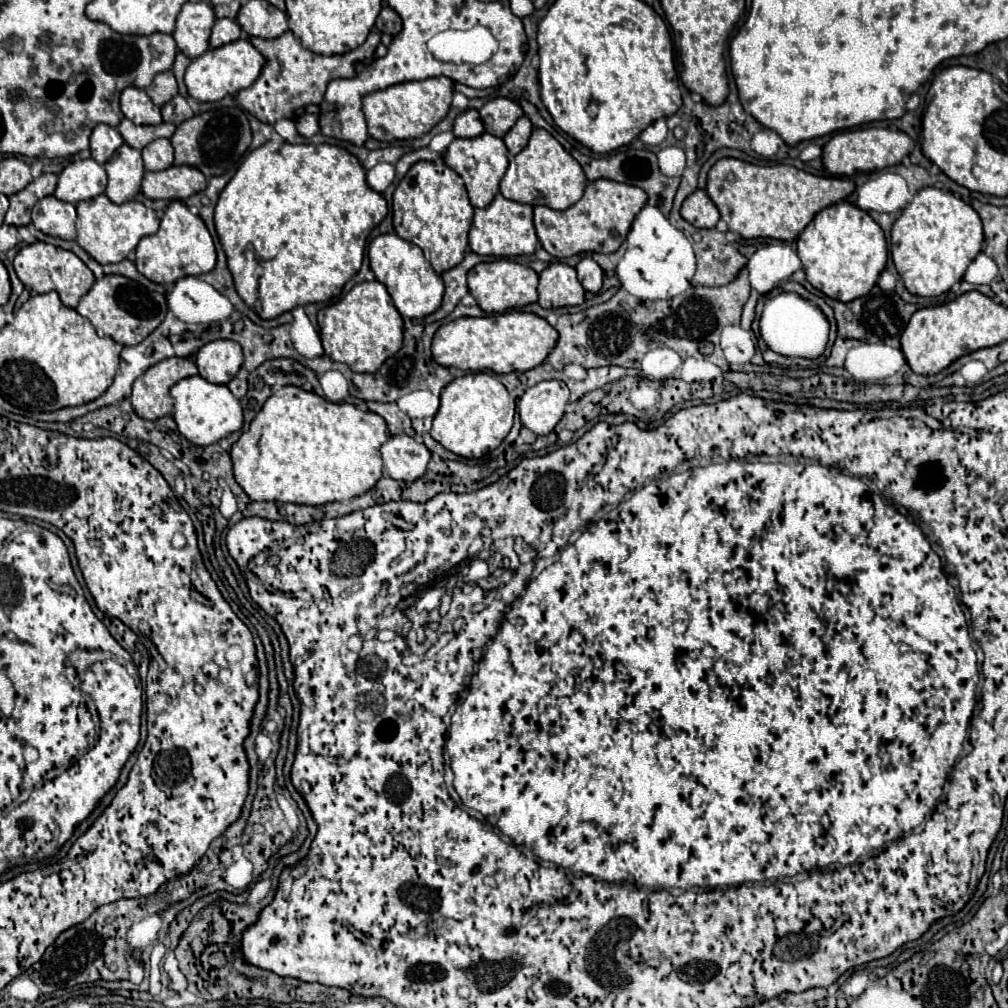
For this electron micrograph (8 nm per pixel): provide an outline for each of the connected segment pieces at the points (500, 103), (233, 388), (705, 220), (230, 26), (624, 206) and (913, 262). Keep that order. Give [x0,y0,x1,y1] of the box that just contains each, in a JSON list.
[[479,97,523,137],[227,377,247,399],[681,189,721,229],[209,19,241,49],[535,179,647,259],[891,187,983,297]]

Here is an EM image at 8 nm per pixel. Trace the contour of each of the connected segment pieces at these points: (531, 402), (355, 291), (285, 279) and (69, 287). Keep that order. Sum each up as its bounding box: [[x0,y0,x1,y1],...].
[[519,381,569,435],[317,280,403,373],[215,141,387,319],[13,241,95,307]]

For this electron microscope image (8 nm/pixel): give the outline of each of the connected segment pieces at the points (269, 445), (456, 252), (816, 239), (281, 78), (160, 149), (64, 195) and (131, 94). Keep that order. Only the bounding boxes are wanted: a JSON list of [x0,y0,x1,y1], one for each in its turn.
[[233,385,387,507],[393,161,473,273],[797,201,887,303],[237,31,379,123],[143,139,173,171],[55,159,107,203],[119,87,161,125]]

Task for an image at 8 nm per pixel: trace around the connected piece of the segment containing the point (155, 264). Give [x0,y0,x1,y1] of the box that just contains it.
[135,201,215,283]

